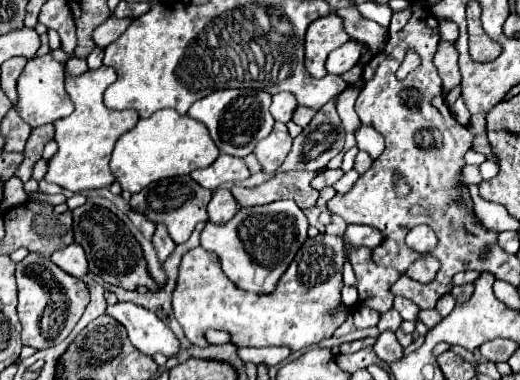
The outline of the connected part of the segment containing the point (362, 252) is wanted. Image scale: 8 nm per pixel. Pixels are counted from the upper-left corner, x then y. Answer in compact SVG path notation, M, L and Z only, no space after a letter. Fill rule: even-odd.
M348 245L348 261L358 279L360 303L370 309L376 309L378 313L390 311L394 299L390 287L392 283L396 283L396 279L400 279L400 273L392 267L376 265L372 259L372 249L368 247Z

